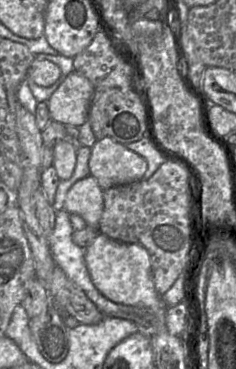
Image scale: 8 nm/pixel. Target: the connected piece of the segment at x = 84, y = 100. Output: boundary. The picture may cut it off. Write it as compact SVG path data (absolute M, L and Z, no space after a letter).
M73 71L47 101L50 118L64 125L82 126L89 119L94 92L92 83Z

